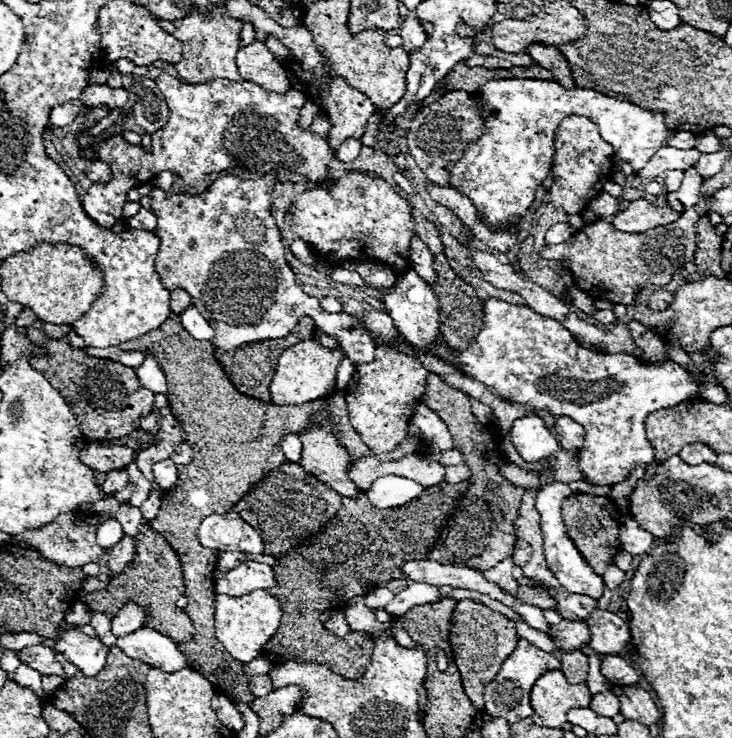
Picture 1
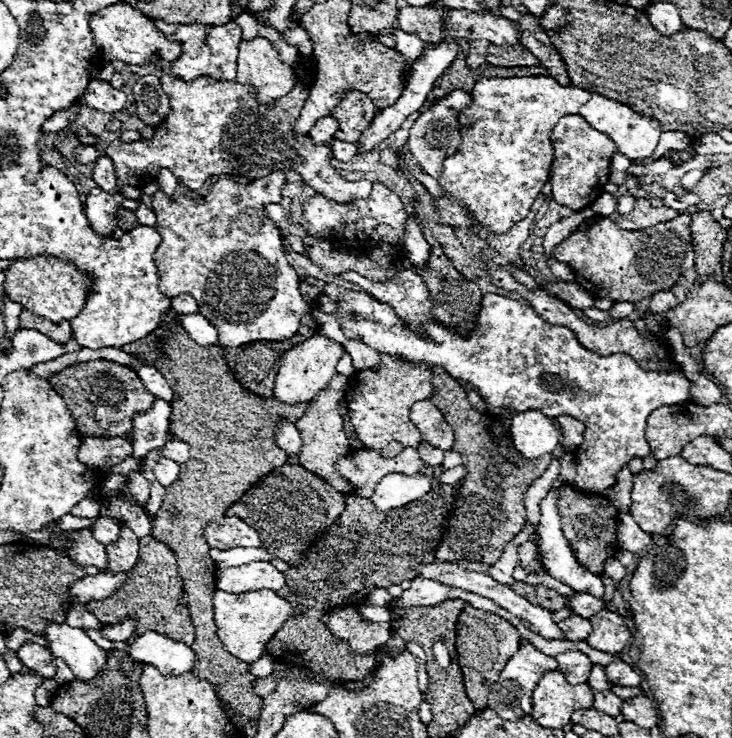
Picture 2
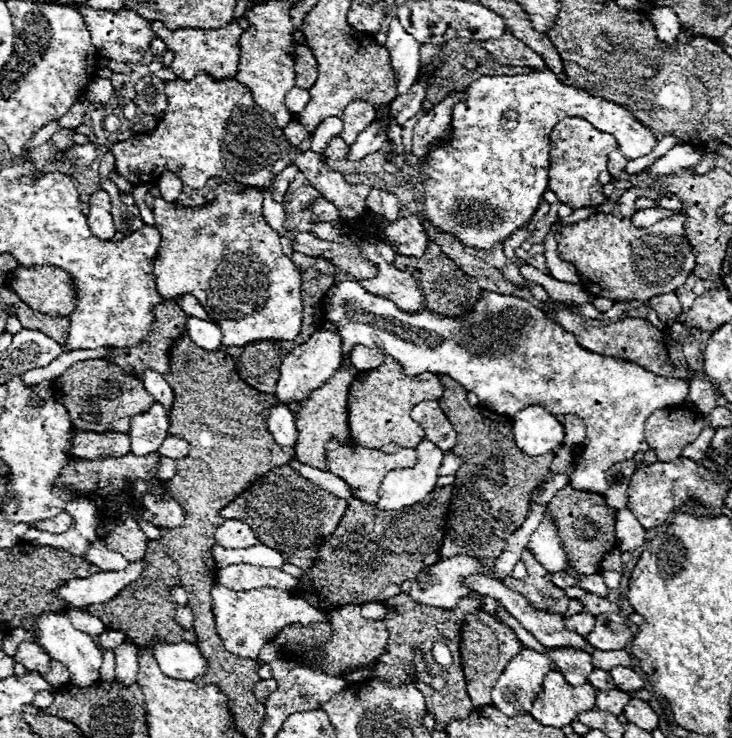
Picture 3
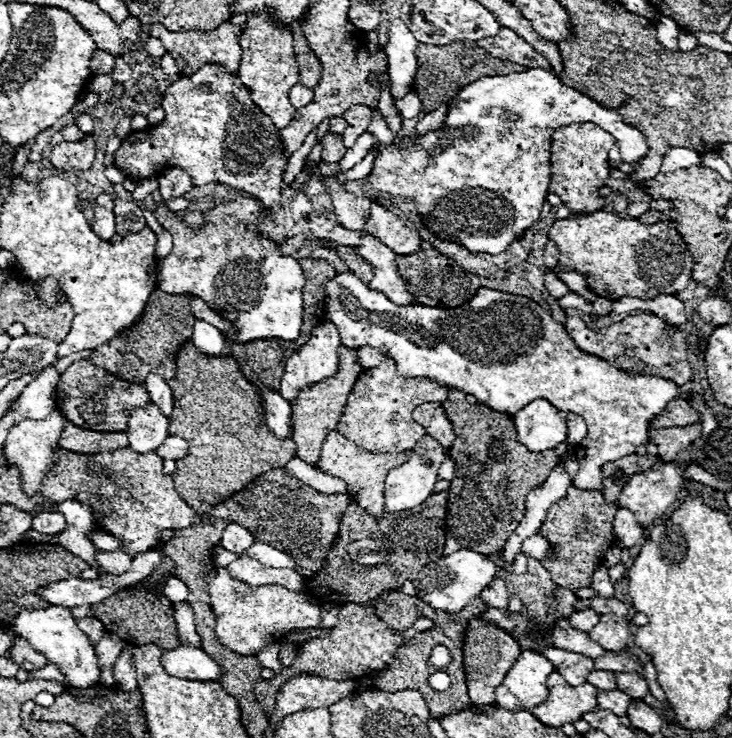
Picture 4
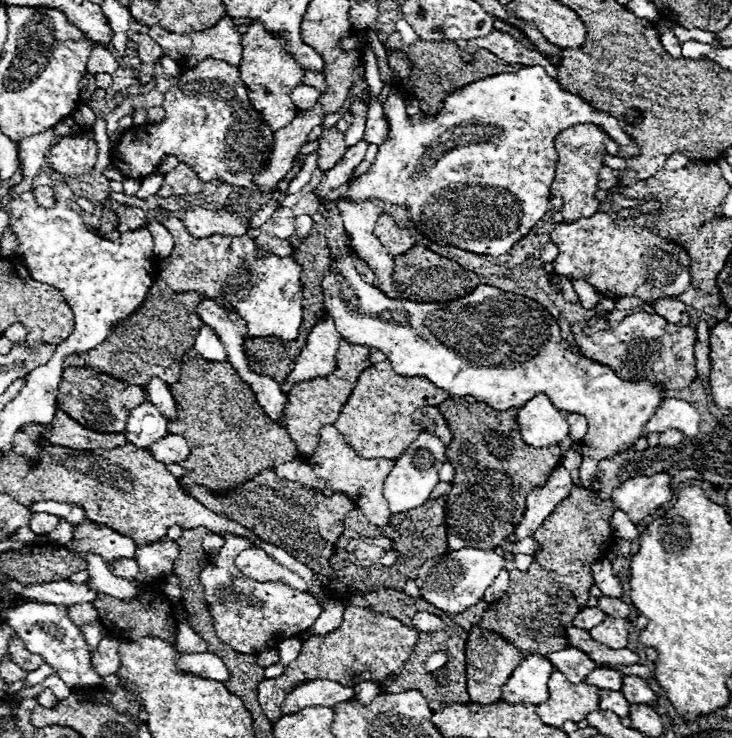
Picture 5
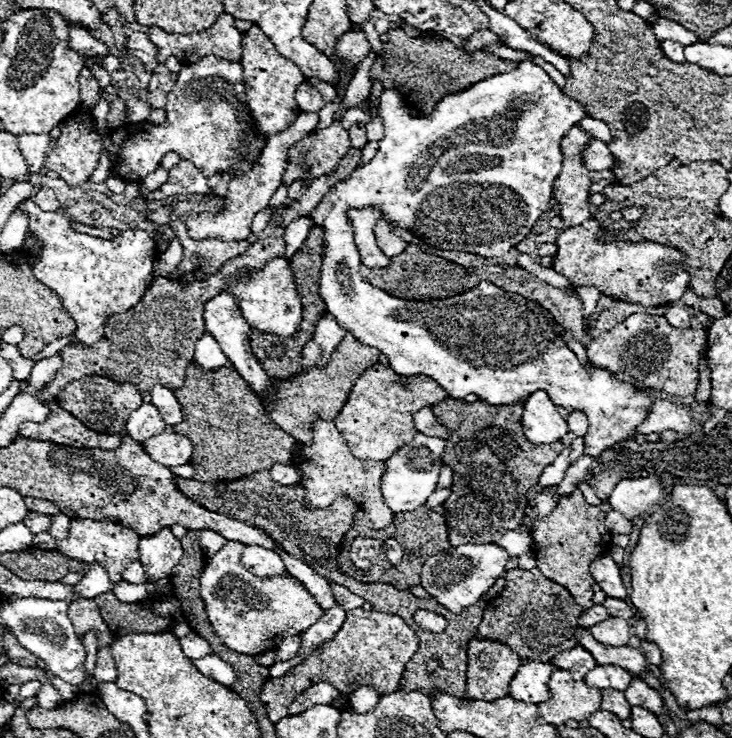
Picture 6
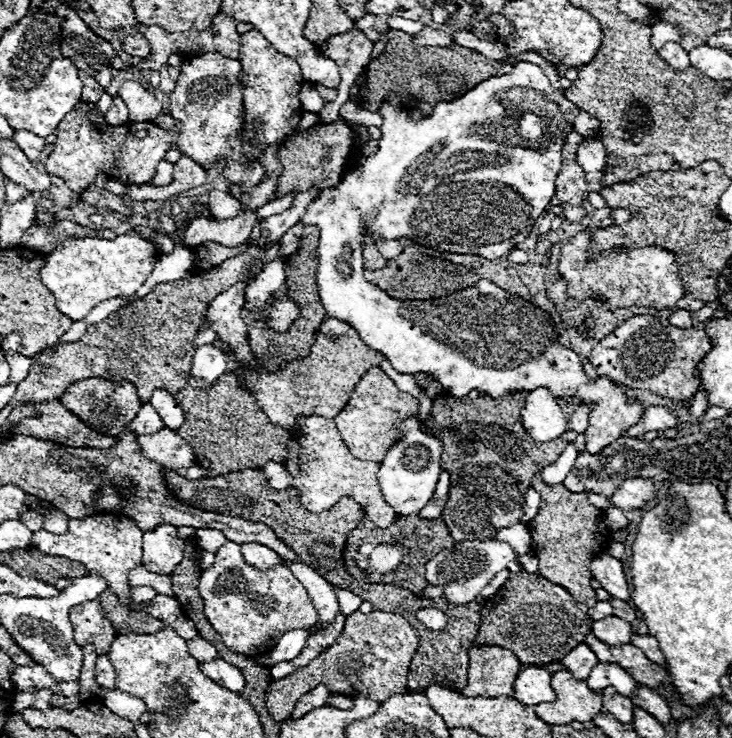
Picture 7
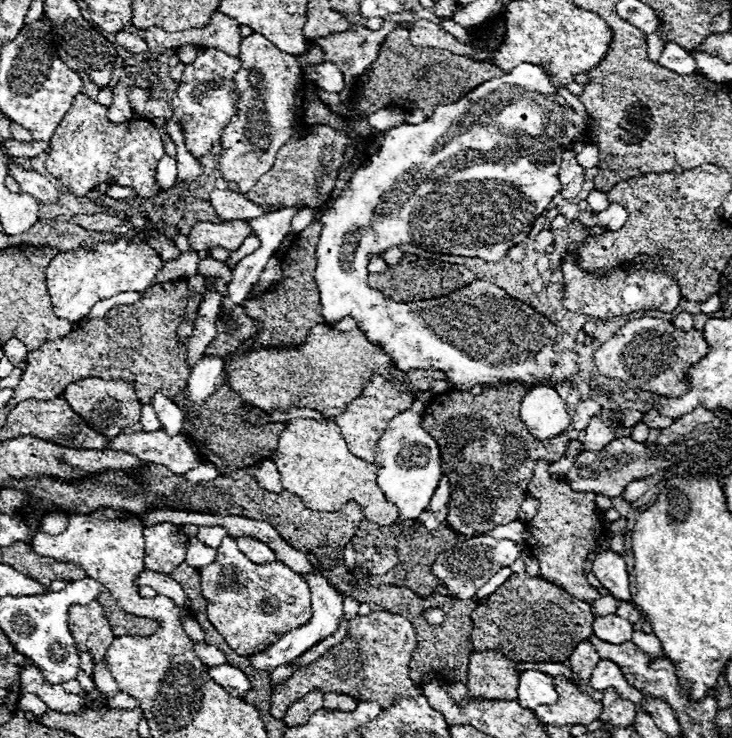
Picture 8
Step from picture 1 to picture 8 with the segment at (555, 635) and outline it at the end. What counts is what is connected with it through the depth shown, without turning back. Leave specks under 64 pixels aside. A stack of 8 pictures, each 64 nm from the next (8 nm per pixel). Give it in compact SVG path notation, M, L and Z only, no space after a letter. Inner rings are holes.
M600 596L594 604L592 604L592 614L598 616L606 616L606 614L614 614L616 612L616 598L614 596Z

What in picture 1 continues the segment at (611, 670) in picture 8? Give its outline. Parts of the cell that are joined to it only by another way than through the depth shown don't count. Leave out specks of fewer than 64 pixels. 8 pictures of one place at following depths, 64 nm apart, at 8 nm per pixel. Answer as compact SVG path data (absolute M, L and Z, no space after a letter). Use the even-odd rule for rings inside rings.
M590 650L588 662L590 662L590 670L588 670L586 686L590 686L590 694L598 694L602 690L610 690L612 688L610 682L600 674L600 656L598 656L598 652Z

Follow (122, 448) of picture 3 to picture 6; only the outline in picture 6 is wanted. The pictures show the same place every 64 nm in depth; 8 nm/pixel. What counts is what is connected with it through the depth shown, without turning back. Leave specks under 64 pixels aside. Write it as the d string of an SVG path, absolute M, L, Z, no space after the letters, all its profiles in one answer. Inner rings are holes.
M48 402L50 416L44 422L24 422L18 434L34 440L48 440L54 444L64 444L72 448L102 448L112 450L122 442L120 434L98 434L88 430L78 418L68 414L58 406L58 402Z

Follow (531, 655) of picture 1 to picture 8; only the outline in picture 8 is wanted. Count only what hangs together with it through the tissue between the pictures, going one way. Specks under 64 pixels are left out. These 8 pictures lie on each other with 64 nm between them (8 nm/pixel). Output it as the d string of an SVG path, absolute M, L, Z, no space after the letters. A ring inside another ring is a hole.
M526 670L520 672L518 678L518 702L526 708L536 708L540 704L554 704L558 698L552 676L538 672L538 670Z

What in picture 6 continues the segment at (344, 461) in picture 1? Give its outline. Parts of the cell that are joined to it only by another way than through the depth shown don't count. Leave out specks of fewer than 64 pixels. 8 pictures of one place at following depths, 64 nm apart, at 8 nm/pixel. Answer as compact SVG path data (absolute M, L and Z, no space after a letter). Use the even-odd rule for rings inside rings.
M346 334L344 340L338 344L336 352L330 356L328 366L322 368L312 368L304 374L294 374L286 380L278 380L276 382L276 394L278 394L278 402L270 404L268 416L282 428L286 430L296 442L302 442L304 446L308 446L312 442L312 422L316 422L318 418L332 422L338 412L342 410L342 406L348 400L348 394L354 386L354 380L370 366L378 364L378 350L360 344L358 340L352 338L352 334Z

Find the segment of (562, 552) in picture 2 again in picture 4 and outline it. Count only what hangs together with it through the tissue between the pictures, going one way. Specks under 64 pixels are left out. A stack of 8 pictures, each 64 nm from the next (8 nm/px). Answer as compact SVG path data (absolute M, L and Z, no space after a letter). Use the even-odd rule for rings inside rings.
M540 532L538 534L534 534L534 536L530 536L524 544L522 544L522 552L526 554L526 556L532 556L532 558L536 558L536 560L548 560L548 558L552 558L554 556L554 546L546 540L546 536L542 536ZM608 568L604 570L594 570L592 580L590 580L590 588L598 592L598 596L606 596L610 598L614 594L614 584L608 578Z

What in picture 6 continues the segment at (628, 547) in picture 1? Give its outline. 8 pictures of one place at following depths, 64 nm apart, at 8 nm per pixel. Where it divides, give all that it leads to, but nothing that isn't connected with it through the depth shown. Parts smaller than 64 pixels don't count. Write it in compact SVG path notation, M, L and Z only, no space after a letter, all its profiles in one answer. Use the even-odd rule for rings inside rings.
M610 510L606 516L606 528L612 534L630 534L632 522L628 518L624 518L624 514L620 514L618 510Z

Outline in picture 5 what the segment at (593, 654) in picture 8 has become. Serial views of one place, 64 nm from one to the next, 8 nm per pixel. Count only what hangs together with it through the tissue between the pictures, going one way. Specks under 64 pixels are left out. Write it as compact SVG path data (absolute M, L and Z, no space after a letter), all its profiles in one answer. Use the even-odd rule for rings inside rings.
M564 648L558 652L550 652L548 658L556 670L562 670L562 674L566 674L570 682L584 682L586 674L590 674L590 670L596 670L598 666L588 654L576 648Z

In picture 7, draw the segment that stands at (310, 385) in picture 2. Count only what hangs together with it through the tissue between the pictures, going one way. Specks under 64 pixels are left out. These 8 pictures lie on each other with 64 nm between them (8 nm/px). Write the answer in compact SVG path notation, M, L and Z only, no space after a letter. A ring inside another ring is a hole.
M324 318L322 320L322 326L318 328L322 334L326 334L326 338L336 338L336 336L342 336L350 330L350 326L342 320L336 320L336 318Z

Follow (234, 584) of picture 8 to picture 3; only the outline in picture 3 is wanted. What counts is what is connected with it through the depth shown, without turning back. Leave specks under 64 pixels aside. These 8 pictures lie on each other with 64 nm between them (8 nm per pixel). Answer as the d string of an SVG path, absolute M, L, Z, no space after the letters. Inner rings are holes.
M234 518L224 520L224 524L214 530L214 540L218 546L226 548L247 548L259 543L254 530ZM214 584L212 606L214 606L214 618L216 618L216 632L218 632L224 648L240 658L250 658L250 660L256 660L262 646L266 642L272 642L276 638L276 632L280 632L284 626L326 620L324 614L318 612L316 608L312 608L306 600L290 596L288 592L276 590L276 588L234 592L220 584Z

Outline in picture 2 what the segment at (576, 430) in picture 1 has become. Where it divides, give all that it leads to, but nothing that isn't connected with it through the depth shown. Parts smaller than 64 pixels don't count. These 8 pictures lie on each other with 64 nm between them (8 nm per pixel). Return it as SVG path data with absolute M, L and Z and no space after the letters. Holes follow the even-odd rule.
M558 416L556 418L560 430L562 430L562 442L560 446L568 452L574 452L584 442L584 424L578 422L572 416Z

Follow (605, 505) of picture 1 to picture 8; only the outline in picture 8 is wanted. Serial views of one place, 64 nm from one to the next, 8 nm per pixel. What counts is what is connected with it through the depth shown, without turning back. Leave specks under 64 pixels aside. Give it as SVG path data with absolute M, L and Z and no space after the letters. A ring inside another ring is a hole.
M538 462L534 468L534 476L528 484L528 494L534 494L540 502L538 514L526 524L528 532L534 538L532 556L540 562L540 576L548 582L564 588L570 596L582 602L596 602L598 592L586 580L586 556L596 548L596 542L608 534L600 512L596 512L594 494L592 492L574 492L566 482L552 480L548 476L548 464Z

